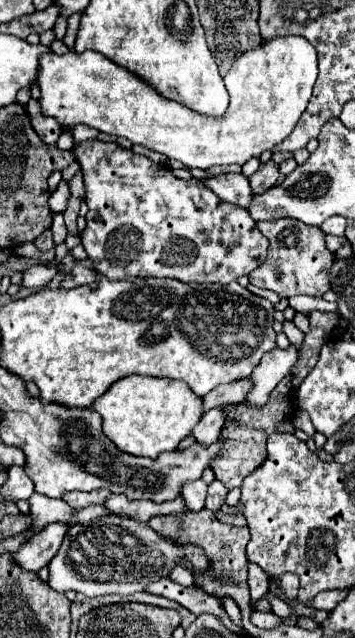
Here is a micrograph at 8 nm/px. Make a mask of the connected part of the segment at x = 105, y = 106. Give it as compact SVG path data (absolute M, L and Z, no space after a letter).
M279 36L279 38L265 40L265 42L263 42L259 48L255 48L255 50L247 50L247 52L243 52L243 54L233 62L231 70L223 76L223 82L225 82L227 92L229 92L229 96L231 96L231 100L229 100L229 108L227 108L227 112L225 112L223 116L201 116L201 114L195 114L195 112L193 112L193 110L189 110L187 106L181 106L179 102L173 102L173 100L165 98L163 94L159 94L159 92L157 92L149 82L145 82L145 80L143 80L143 78L139 78L137 74L131 74L129 70L125 70L125 68L117 66L115 62L111 62L109 58L105 58L103 54L93 52L93 50L83 52L83 54L69 52L69 54L63 54L63 56L59 56L59 54L55 54L55 52L49 52L49 54L45 54L45 56L41 58L39 68L41 68L41 72L39 72L39 88L41 88L41 98L39 98L39 102L41 102L41 110L43 110L43 114L45 114L45 116L53 116L53 118L57 118L57 122L61 122L65 128L75 126L75 124L87 124L87 126L97 128L99 132L107 132L107 134L113 134L113 136L123 136L123 138L131 140L131 144L141 144L141 146L145 146L145 148L149 148L149 150L161 152L161 154L165 154L165 156L173 158L173 160L183 162L183 164L185 164L185 166L189 166L189 168L209 170L211 166L245 164L251 156L261 156L261 152L263 152L263 150L273 148L275 144L283 142L283 140L291 134L293 126L299 122L301 114L305 112L305 108L307 108L307 104L309 104L311 90L313 90L313 84L315 84L315 80L317 80L317 50L313 48L313 44L309 44L309 42L307 42L305 38L301 38L301 36Z

